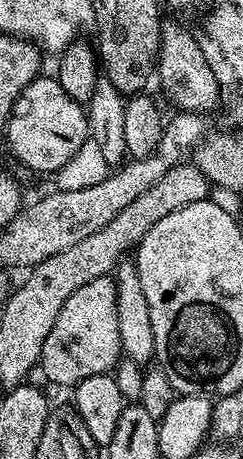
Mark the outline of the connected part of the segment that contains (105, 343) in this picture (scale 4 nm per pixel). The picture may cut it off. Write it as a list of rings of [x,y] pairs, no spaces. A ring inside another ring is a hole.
[[[112,275],[100,276],[95,282],[87,282],[87,286],[79,286],[63,302],[63,310],[59,310],[59,318],[55,318],[55,326],[47,334],[41,351],[39,368],[45,371],[47,379],[73,386],[89,376],[112,373],[118,367],[123,347],[116,308],[117,289],[118,281]]]

